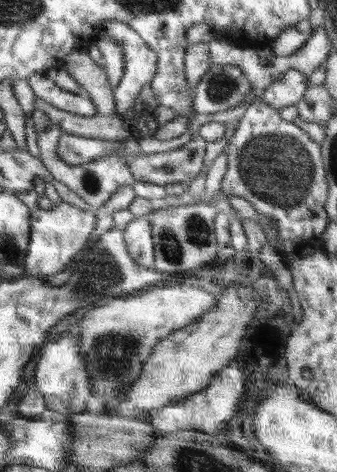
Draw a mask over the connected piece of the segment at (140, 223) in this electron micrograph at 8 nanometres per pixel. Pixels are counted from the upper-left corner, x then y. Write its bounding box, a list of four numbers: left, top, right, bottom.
[123,216,155,267]

